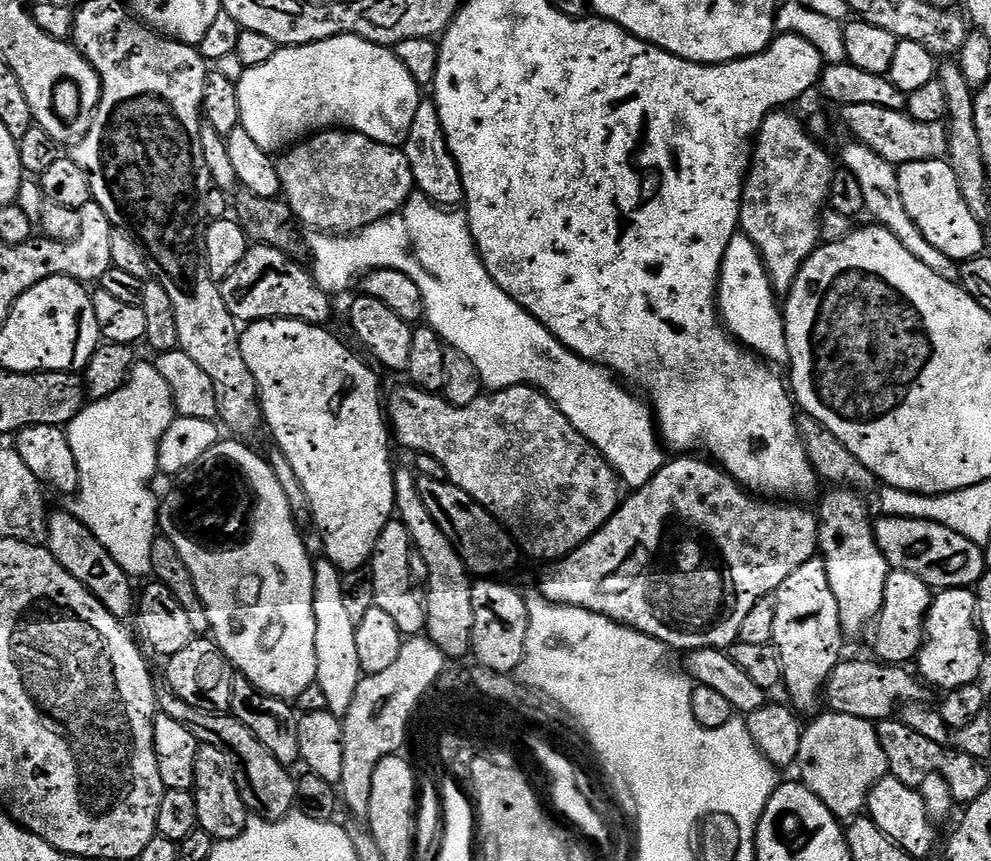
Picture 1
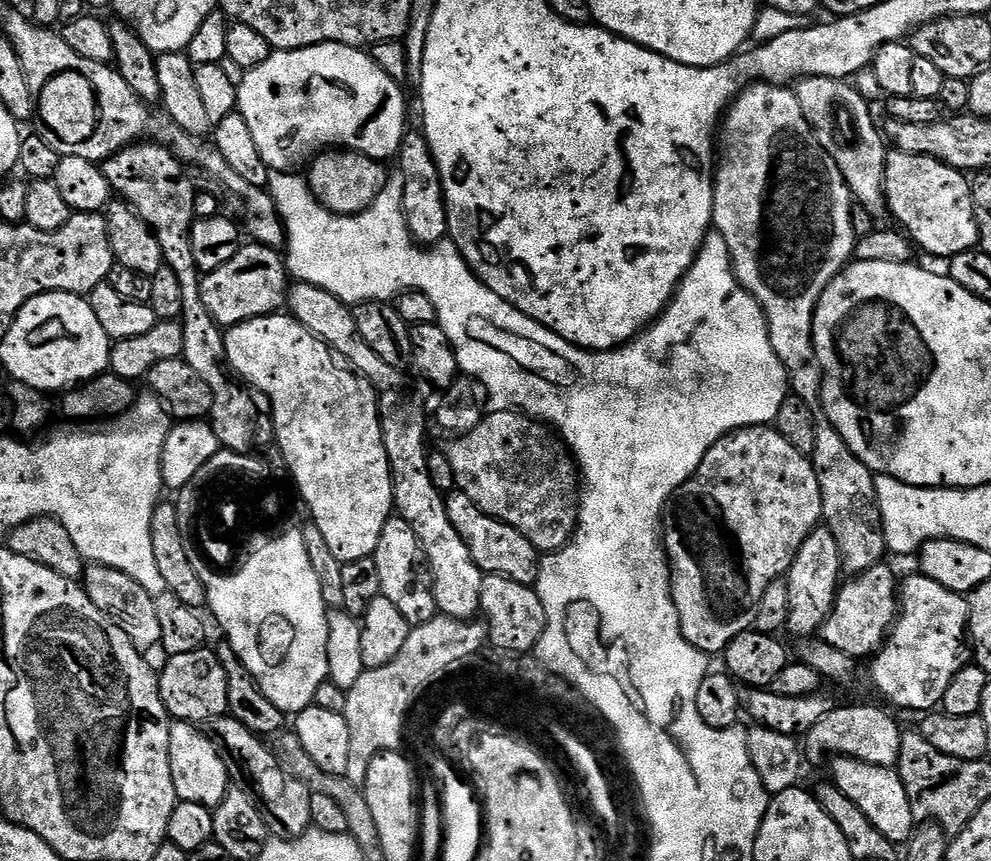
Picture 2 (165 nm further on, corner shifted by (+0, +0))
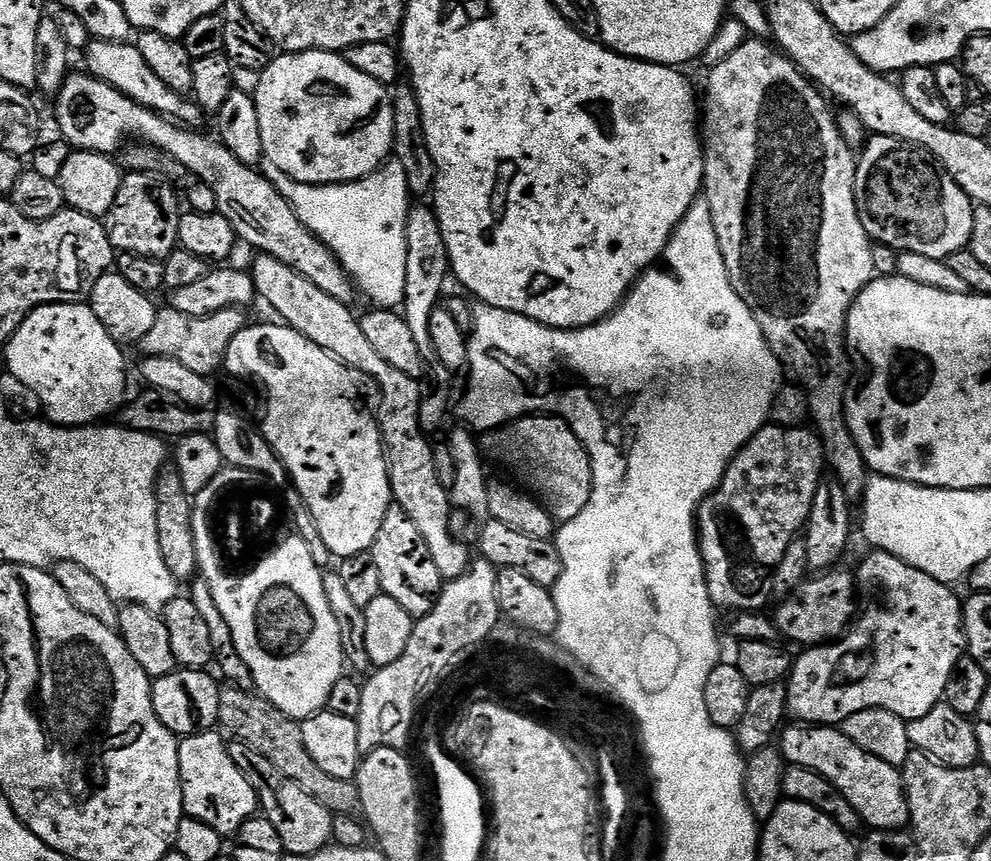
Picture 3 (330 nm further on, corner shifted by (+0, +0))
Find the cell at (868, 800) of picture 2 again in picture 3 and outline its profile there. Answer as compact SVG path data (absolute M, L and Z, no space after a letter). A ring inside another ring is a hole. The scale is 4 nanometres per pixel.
M792 726L779 733L778 751L789 765L812 768L822 778L834 782L838 790L858 810L861 821L869 829L904 828L909 823L908 800L904 796L904 778L901 769L893 764L866 754L862 746L854 746L850 738L836 726Z

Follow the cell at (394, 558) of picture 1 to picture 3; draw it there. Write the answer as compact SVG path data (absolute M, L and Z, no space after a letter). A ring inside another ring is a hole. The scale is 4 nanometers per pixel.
M395 506L386 510L386 518L382 518L382 530L378 530L378 538L370 549L370 555L382 577L383 595L394 598L394 602L398 602L398 606L402 606L402 610L406 610L414 618L425 616L434 607L442 587L438 566L434 566L430 549L422 539L418 525L410 519L406 510Z

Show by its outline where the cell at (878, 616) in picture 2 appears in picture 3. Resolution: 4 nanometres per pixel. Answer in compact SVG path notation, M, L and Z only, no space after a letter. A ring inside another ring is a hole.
M836 566L831 570L821 571L811 578L805 578L788 596L779 601L774 619L776 629L786 641L793 640L799 646L819 646L840 639L852 627L858 616L858 587L856 577L851 571L847 572L844 566Z

